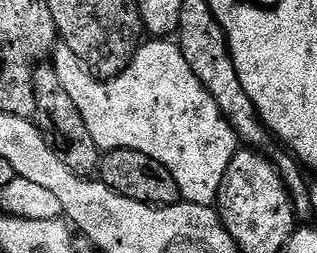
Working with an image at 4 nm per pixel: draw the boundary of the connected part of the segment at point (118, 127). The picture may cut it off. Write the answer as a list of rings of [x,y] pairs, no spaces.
[[[59,42],[55,46],[50,57],[50,65],[56,69],[60,85],[67,90],[68,97],[75,102],[76,109],[80,112],[80,117],[84,118],[88,133],[91,134],[100,151],[107,152],[124,148],[144,153],[145,156],[152,157],[153,160],[164,165],[168,169],[168,173],[172,173],[172,177],[176,180],[176,185],[180,185],[180,193],[185,202],[192,205],[204,205],[205,207],[214,207],[217,204],[218,194],[220,193],[220,181],[224,181],[224,173],[228,173],[228,161],[232,161],[232,157],[240,150],[240,140],[237,133],[232,129],[230,122],[224,117],[220,105],[216,105],[216,101],[212,101],[212,93],[208,93],[208,89],[204,89],[204,85],[200,85],[200,77],[196,77],[196,73],[192,73],[192,69],[188,69],[188,61],[184,61],[184,53],[179,49],[177,42],[143,42],[139,46],[138,52],[134,54],[132,62],[127,65],[124,71],[120,72],[116,79],[101,80],[93,76],[79,61],[79,58],[72,52],[72,49],[68,48],[66,43],[63,42]]]

